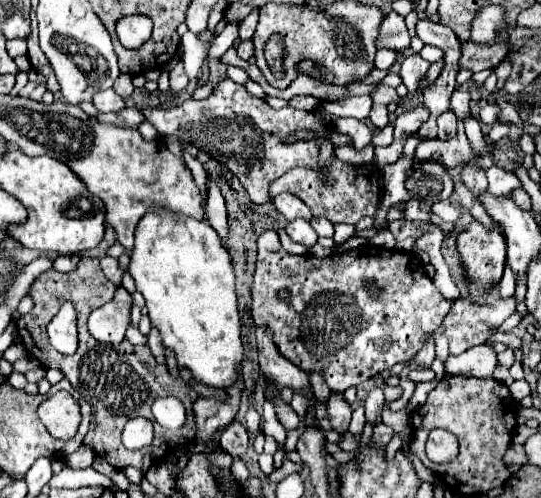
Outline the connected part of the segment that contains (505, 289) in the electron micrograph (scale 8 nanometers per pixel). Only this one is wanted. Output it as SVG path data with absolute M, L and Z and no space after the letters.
M507 265L505 275L501 277L501 283L499 283L499 295L501 297L511 297L513 293L515 293L515 275L513 275L511 267Z

